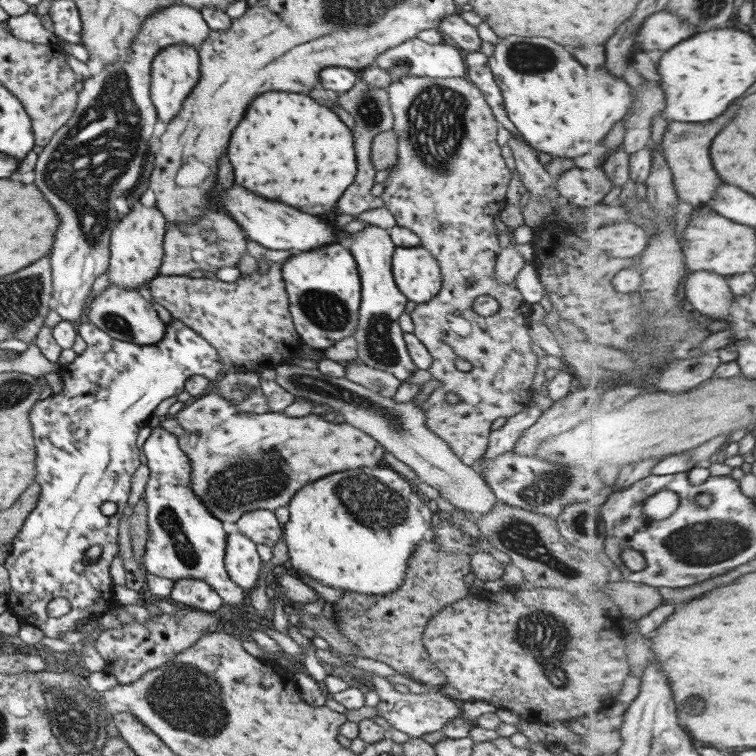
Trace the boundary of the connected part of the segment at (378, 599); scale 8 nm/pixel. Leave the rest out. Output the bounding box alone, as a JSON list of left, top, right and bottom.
[335,535,472,688]

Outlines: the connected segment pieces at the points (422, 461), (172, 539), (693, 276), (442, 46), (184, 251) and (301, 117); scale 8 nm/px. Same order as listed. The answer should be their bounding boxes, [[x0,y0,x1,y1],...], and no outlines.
[[274,362,499,515],[141,426,249,609],[684,271,737,320],[374,38,467,81],[159,211,248,276],[228,94,357,214]]

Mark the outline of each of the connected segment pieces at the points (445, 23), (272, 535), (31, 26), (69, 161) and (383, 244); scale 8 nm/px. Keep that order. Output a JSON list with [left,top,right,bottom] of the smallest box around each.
[[437,14,483,52],[235,510,283,548],[8,13,57,44],[34,2,212,322],[349,225,418,382]]

